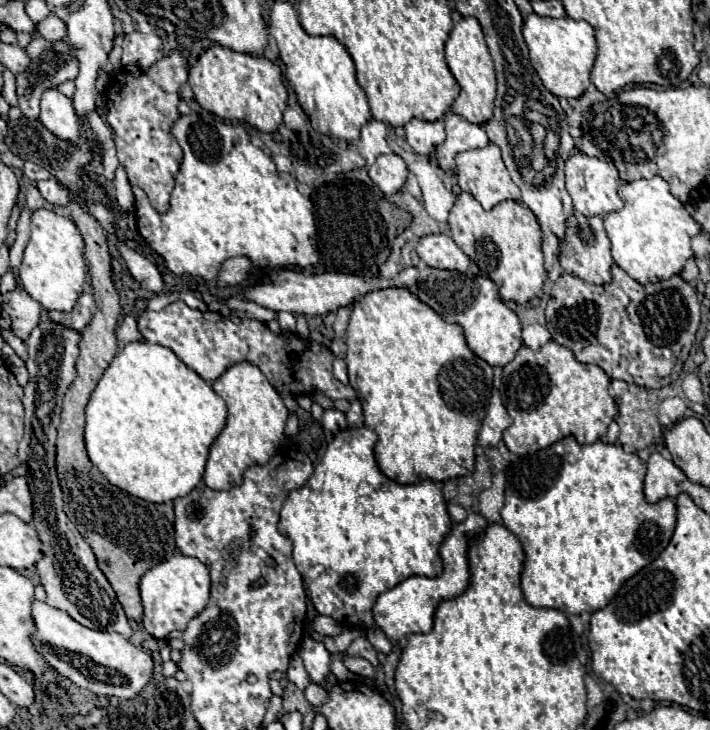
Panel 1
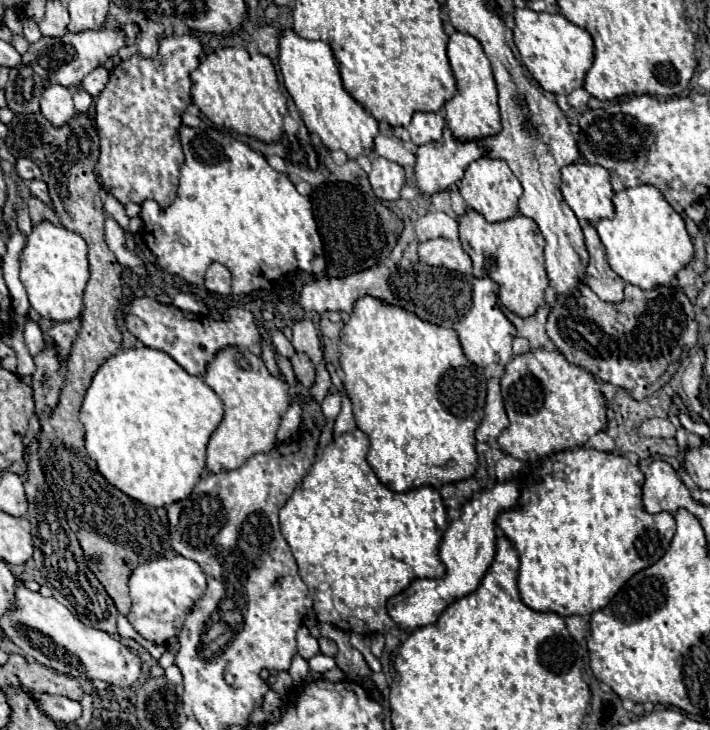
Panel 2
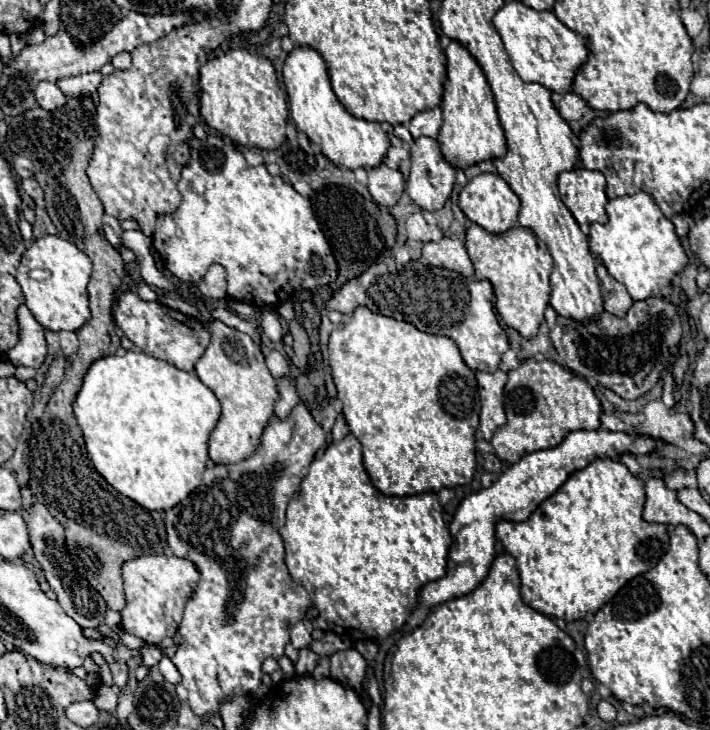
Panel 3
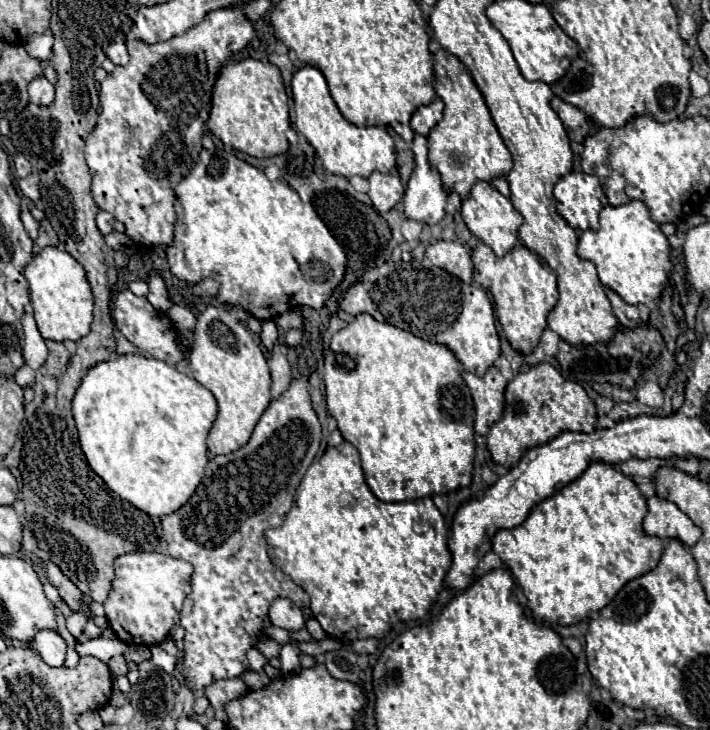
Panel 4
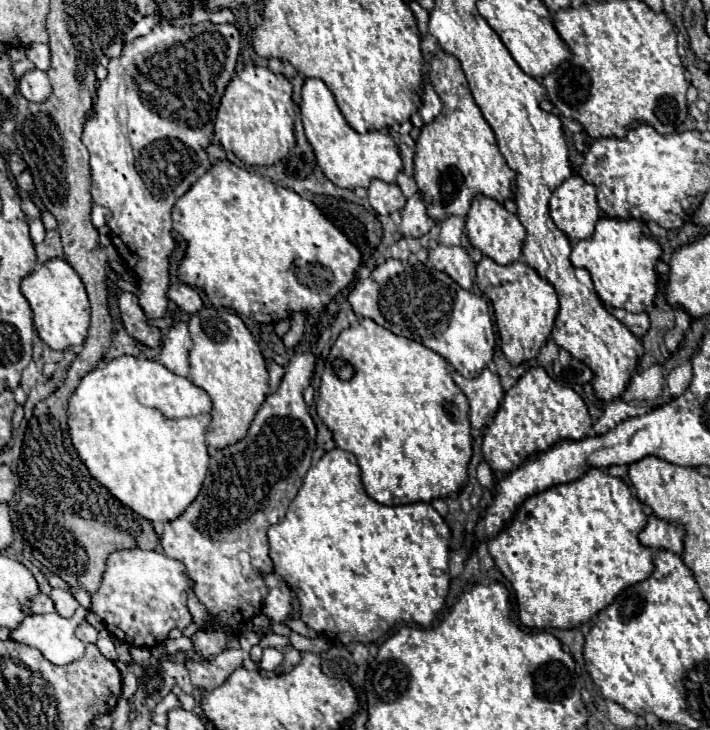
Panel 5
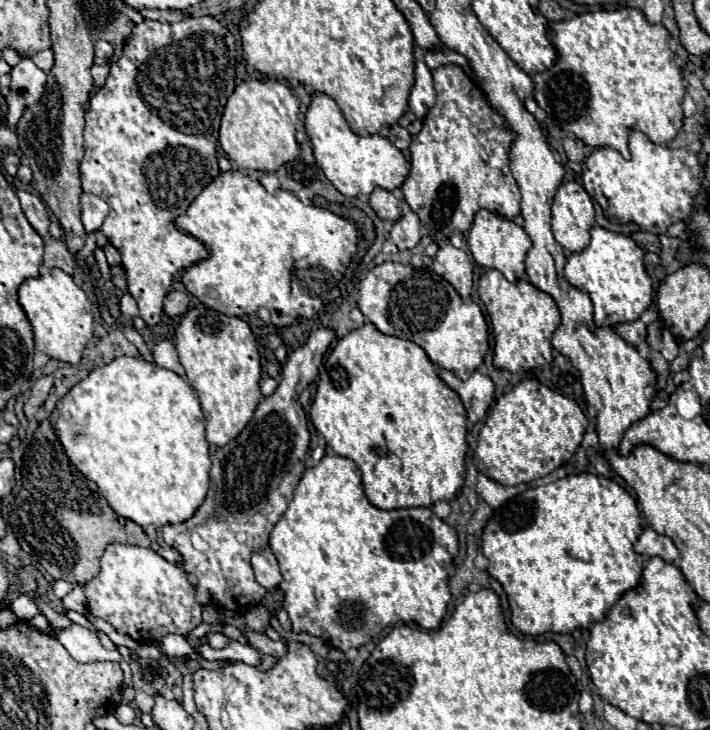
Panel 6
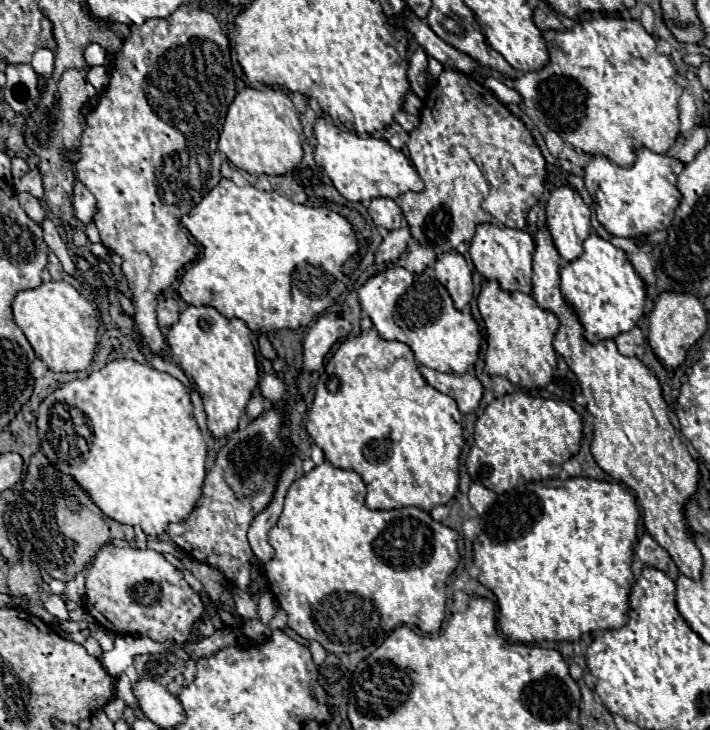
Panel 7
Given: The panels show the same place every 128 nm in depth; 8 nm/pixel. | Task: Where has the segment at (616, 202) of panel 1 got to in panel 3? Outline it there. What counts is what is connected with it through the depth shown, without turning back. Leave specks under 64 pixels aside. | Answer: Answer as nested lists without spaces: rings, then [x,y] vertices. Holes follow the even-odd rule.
[[[576,168],[570,172],[562,172],[558,176],[558,190],[560,200],[566,204],[566,208],[572,212],[576,222],[580,226],[584,224],[606,224],[606,212],[604,206],[608,202],[606,198],[606,180],[602,172]]]

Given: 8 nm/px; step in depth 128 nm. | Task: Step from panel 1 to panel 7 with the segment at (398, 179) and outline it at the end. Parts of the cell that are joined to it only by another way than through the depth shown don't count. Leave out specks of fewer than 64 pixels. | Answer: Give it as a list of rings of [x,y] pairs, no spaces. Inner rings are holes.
[[[374,198],[368,206],[368,214],[372,216],[372,220],[378,228],[398,230],[404,224],[402,212],[392,198]]]

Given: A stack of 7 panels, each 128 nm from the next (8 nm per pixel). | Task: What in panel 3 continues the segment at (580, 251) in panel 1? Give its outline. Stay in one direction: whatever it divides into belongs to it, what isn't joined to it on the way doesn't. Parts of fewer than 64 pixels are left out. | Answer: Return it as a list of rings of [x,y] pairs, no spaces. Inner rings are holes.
[[[602,264],[596,266],[596,272],[598,272],[598,278],[600,278],[600,290],[602,290],[602,298],[604,298],[604,310],[614,314],[614,316],[620,316],[624,318],[626,312],[630,310],[630,306],[634,304],[632,298],[628,296],[626,288],[612,280],[612,276],[608,276],[606,268]]]

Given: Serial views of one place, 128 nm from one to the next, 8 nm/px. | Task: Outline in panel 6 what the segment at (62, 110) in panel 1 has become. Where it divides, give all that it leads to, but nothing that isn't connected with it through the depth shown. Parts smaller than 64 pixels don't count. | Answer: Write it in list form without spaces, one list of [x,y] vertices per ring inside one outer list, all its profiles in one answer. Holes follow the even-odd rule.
[[[22,58],[12,68],[10,76],[12,76],[12,84],[10,84],[10,94],[6,96],[6,104],[12,98],[22,98],[26,102],[26,108],[38,102],[38,98],[44,92],[46,74],[30,58]]]

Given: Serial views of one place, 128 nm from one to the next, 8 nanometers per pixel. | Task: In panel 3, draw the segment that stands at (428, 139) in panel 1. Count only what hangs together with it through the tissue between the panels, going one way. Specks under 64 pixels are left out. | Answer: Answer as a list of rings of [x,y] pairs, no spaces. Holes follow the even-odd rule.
[[[430,108],[430,110],[424,110],[424,112],[418,112],[412,120],[410,120],[410,134],[414,138],[418,136],[430,136],[430,138],[436,138],[438,132],[440,132],[440,126],[442,126],[442,114],[440,114],[440,108]]]

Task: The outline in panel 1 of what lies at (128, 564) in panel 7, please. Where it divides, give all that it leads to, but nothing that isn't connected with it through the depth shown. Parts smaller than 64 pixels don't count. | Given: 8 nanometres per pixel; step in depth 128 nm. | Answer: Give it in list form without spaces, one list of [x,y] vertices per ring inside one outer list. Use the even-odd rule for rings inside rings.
[[[174,554],[172,558],[156,564],[146,570],[140,578],[140,598],[144,606],[144,614],[138,620],[142,632],[166,640],[172,630],[184,630],[186,624],[198,616],[208,602],[210,596],[210,574],[208,568],[198,560],[184,554]]]

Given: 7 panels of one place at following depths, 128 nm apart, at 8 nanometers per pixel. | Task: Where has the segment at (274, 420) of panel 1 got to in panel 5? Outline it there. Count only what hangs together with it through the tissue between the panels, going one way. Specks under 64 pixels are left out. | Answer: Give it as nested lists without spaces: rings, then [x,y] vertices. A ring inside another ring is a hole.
[[[204,306],[188,320],[192,348],[188,354],[188,380],[202,388],[212,398],[212,422],[206,430],[206,442],[214,448],[226,448],[242,440],[248,432],[254,414],[268,394],[268,372],[252,332],[238,314],[226,308]]]

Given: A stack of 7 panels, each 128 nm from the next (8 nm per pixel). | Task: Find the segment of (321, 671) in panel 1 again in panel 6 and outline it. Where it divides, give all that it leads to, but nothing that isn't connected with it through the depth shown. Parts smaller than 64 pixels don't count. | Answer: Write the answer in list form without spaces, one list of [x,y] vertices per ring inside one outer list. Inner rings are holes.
[[[264,546],[256,552],[252,552],[252,568],[254,568],[254,574],[256,574],[256,580],[266,588],[266,590],[272,590],[280,584],[282,576],[280,576],[280,570],[278,570],[278,560],[276,556],[272,554],[270,546]]]

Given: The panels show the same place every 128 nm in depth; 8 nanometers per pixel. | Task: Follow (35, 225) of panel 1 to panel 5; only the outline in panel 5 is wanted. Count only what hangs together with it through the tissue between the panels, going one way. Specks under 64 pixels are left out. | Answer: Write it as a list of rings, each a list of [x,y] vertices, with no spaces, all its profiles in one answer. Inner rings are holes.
[[[48,260],[38,270],[28,274],[20,288],[24,298],[30,302],[34,312],[34,328],[44,344],[48,344],[52,350],[68,350],[70,346],[84,344],[90,324],[90,304],[82,280],[66,260]]]

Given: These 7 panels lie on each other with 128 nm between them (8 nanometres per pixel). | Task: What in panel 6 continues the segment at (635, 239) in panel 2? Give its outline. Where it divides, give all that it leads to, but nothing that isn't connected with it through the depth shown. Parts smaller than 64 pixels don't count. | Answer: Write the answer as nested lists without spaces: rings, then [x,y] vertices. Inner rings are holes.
[[[594,226],[592,240],[584,252],[570,254],[564,266],[564,276],[570,286],[588,294],[594,304],[594,324],[598,328],[612,328],[624,322],[636,322],[640,314],[652,304],[652,280],[644,268],[644,250],[628,236]]]

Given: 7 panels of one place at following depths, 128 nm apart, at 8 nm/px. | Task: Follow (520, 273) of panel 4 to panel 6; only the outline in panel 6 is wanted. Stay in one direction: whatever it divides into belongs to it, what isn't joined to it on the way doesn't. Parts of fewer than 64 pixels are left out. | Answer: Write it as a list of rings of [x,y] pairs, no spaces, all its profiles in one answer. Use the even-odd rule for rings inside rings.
[[[486,270],[482,274],[478,294],[492,322],[494,368],[508,372],[534,372],[552,366],[552,336],[560,326],[560,312],[548,294],[522,280],[512,284],[498,270]]]

